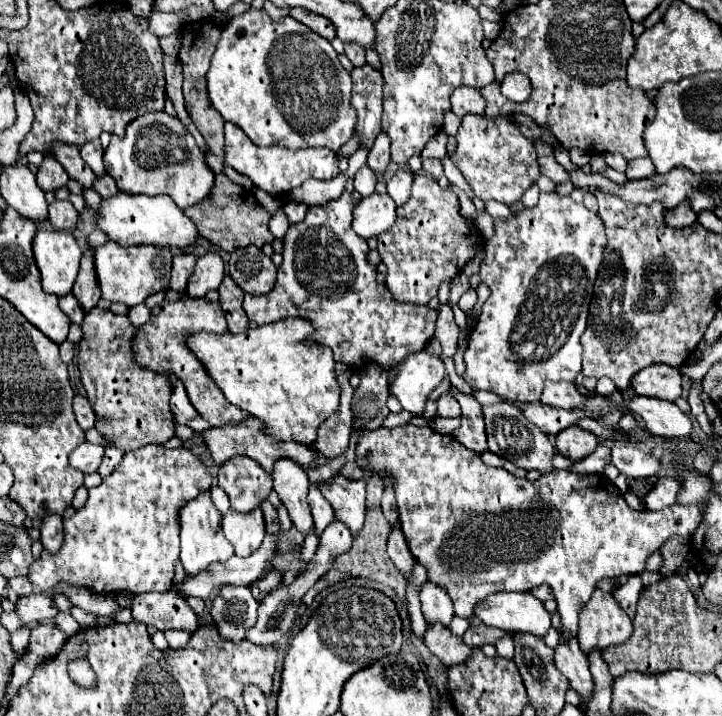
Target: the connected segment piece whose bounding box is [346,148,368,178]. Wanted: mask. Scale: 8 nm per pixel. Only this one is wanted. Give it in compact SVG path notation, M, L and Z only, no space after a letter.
M362 148L362 150L356 150L356 154L352 154L352 156L348 158L348 170L346 170L348 178L352 178L352 176L358 172L358 168L366 164L366 156L368 156L368 150Z

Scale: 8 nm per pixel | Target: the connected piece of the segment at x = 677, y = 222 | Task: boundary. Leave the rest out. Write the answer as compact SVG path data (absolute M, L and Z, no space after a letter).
M682 204L674 210L664 210L664 222L674 228L684 228L684 226L692 226L696 222L696 214L690 210L688 204Z

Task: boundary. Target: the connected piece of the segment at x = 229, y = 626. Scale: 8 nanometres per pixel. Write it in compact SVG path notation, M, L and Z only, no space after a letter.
M224 586L212 602L212 618L226 640L244 640L246 628L254 626L258 600L248 586Z

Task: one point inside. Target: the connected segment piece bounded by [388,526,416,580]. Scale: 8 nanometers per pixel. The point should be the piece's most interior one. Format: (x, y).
(400, 553)

